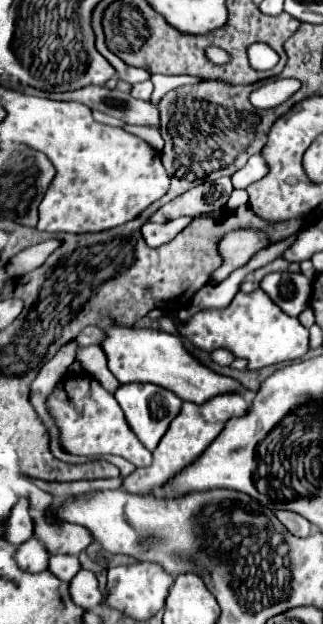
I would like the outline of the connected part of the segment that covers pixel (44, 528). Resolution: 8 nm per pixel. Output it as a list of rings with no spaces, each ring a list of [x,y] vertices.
[[[49,519],[35,521],[35,537],[47,547],[49,555],[79,555],[93,541],[85,527]]]

